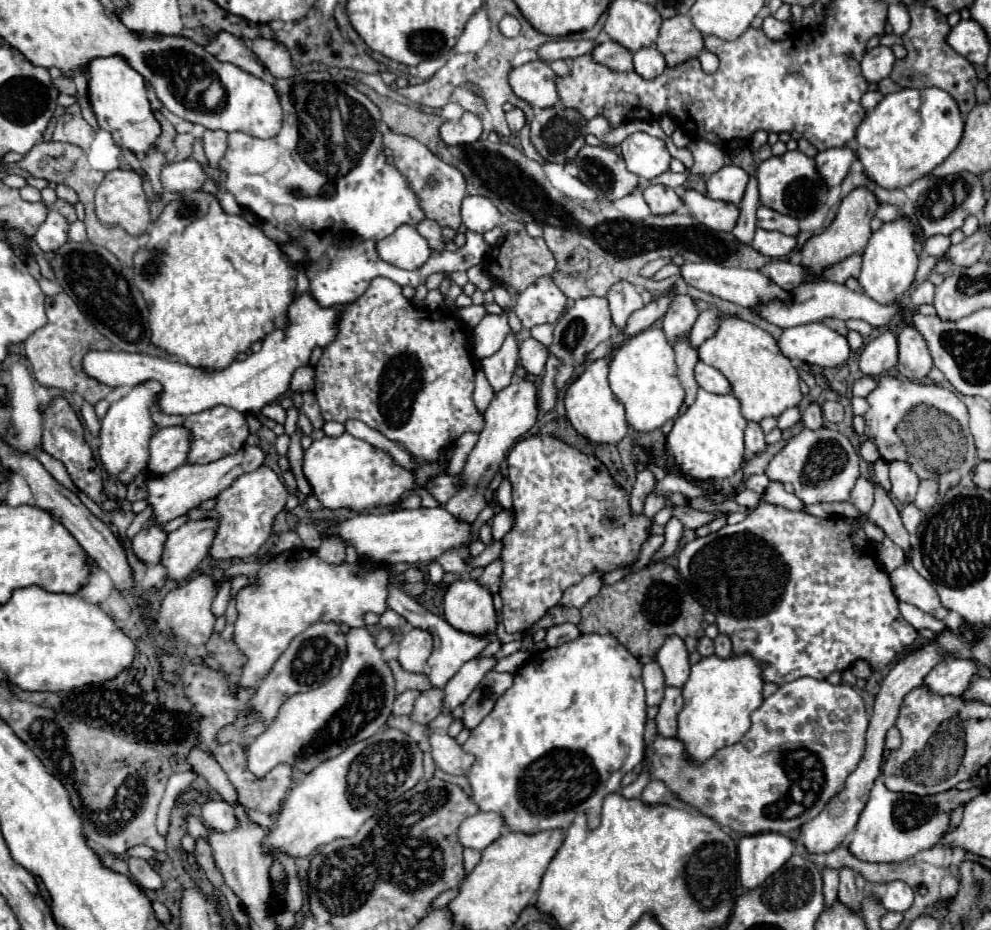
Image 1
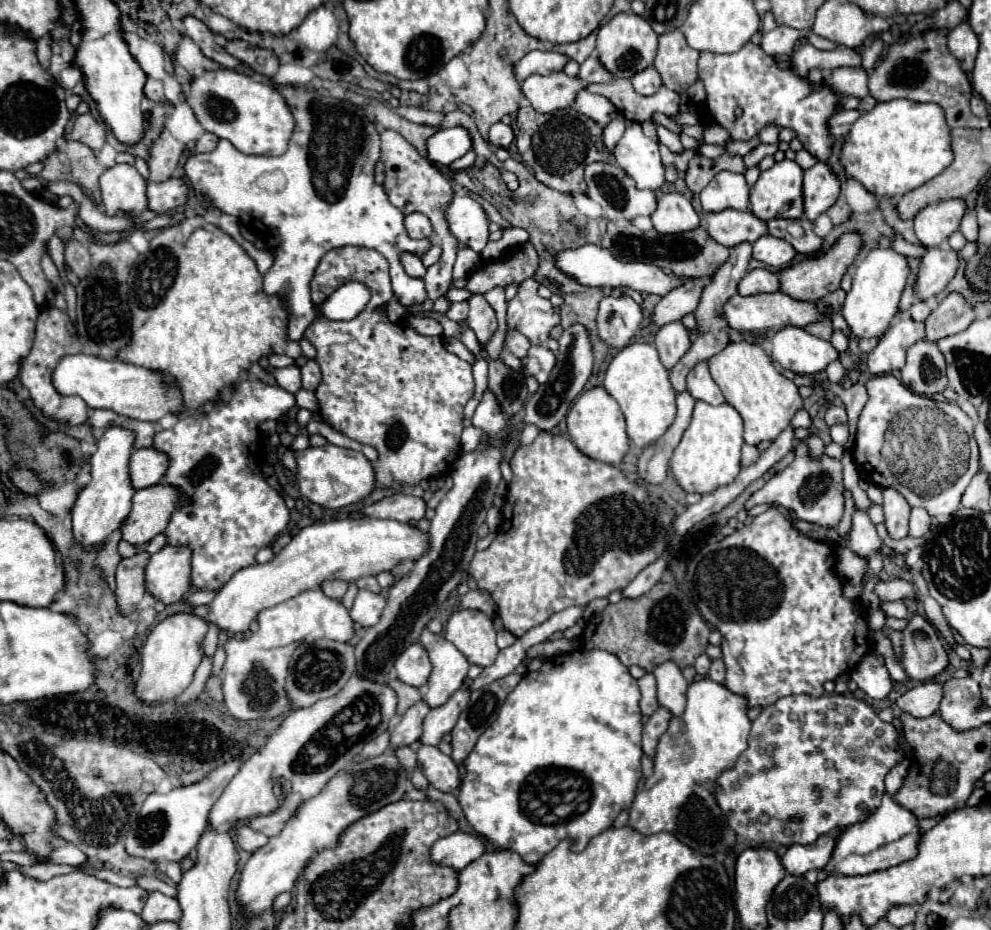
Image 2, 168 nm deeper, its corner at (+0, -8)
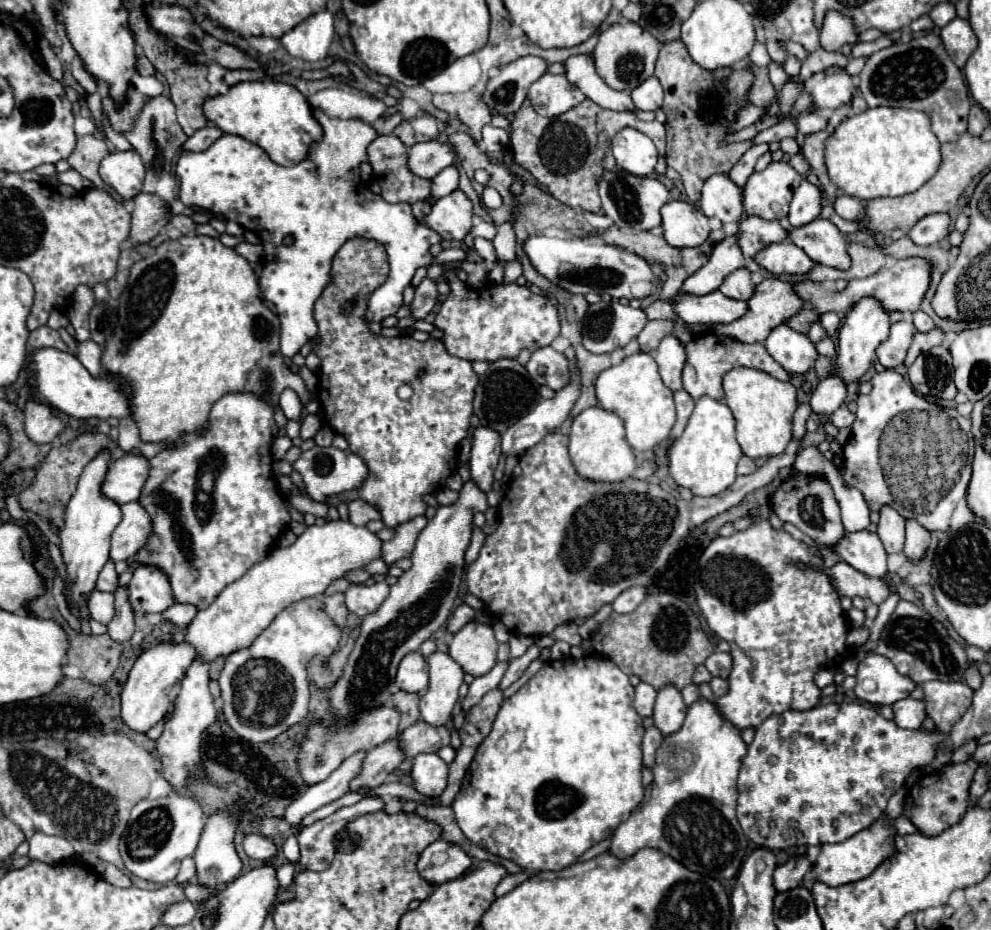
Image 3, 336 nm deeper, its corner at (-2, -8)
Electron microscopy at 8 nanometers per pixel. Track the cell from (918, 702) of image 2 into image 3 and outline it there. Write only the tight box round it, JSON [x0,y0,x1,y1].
[893,697,925,729]

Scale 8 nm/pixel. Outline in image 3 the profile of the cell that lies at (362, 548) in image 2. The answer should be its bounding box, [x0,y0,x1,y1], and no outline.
[185,519,381,663]

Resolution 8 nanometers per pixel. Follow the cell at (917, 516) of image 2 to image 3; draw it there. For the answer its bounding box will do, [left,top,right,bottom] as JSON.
[905,521,931,561]

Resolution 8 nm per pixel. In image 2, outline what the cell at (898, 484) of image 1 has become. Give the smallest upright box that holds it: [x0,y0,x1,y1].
[883,487,911,539]

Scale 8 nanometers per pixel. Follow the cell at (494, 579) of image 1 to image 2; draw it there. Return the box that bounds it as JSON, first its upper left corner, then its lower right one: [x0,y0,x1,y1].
[459,589,495,617]

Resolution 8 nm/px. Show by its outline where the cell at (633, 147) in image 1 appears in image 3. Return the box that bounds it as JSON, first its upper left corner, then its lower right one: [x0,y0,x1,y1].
[611,127,657,175]

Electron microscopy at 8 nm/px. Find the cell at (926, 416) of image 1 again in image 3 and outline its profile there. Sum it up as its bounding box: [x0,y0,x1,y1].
[839,369,971,531]

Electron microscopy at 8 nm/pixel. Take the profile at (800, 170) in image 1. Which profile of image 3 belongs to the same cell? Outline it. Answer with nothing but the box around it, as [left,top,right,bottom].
[743,161,803,219]

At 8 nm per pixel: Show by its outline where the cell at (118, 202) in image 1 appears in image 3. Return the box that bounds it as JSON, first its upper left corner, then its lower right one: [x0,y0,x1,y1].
[99,151,145,199]

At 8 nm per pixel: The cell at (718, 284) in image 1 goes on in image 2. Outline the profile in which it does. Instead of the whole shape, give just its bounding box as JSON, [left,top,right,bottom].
[557,245,691,295]

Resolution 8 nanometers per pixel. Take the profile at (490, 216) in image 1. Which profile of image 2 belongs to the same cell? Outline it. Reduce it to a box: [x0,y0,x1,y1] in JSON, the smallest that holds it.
[447,193,489,253]

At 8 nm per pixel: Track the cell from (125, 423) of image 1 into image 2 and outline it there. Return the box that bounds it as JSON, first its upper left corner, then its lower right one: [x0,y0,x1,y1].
[73,425,135,547]

